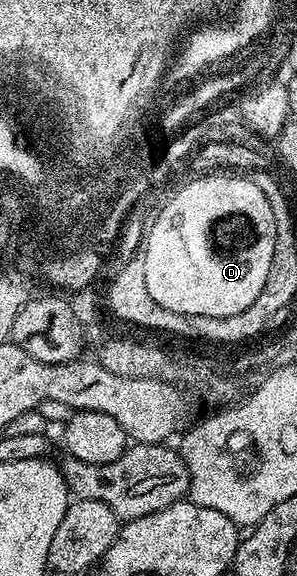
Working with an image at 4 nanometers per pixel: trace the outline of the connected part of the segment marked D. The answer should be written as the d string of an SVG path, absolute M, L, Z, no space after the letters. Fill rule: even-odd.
M202 175L200 181L192 187L186 187L183 195L178 195L175 203L167 206L167 211L157 211L154 216L155 224L147 235L147 248L141 251L141 258L145 261L145 289L149 289L149 297L161 305L161 309L169 309L178 315L200 315L201 317L231 317L248 309L257 295L265 286L265 277L269 277L269 261L273 259L273 245L275 244L275 222L273 209L269 209L269 201L265 193L255 184L254 178L246 175Z

